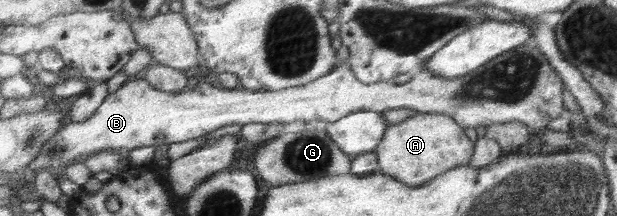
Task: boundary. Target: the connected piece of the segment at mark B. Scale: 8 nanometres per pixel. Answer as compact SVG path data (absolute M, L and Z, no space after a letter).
M523 43L508 53L501 54L490 62L477 67L471 74L461 75L460 78L447 78L431 74L422 70L421 74L413 75L413 78L397 85L393 80L374 84L361 83L352 68L344 62L339 64L336 70L330 71L316 82L306 86L294 87L280 91L250 91L242 87L234 89L218 89L213 87L206 79L200 79L199 83L191 88L186 87L178 94L159 91L144 78L133 78L116 91L109 94L104 102L96 109L96 113L82 121L82 123L66 124L64 129L50 137L50 141L38 155L38 159L26 170L26 178L34 175L36 171L62 169L66 166L86 159L91 154L106 151L130 151L138 147L149 145L169 145L178 141L188 141L196 137L204 136L226 125L240 125L252 123L280 123L282 125L295 121L304 121L310 126L323 126L326 123L336 122L358 111L386 112L400 108L409 108L419 114L440 113L452 116L457 124L464 128L478 128L479 126L491 126L494 124L506 124L510 122L524 123L536 134L546 129L554 119L566 115L566 107L562 102L565 83L556 70L550 66L548 59L538 48L532 48Z

